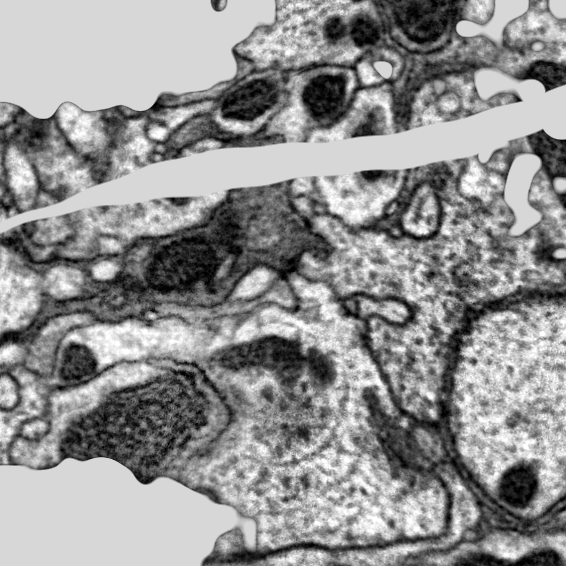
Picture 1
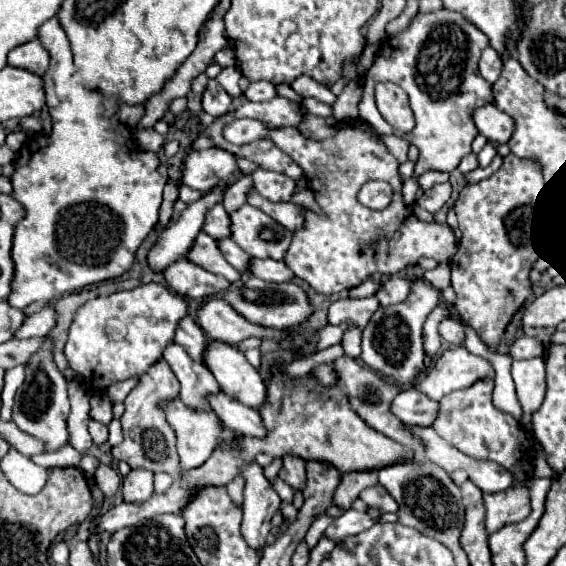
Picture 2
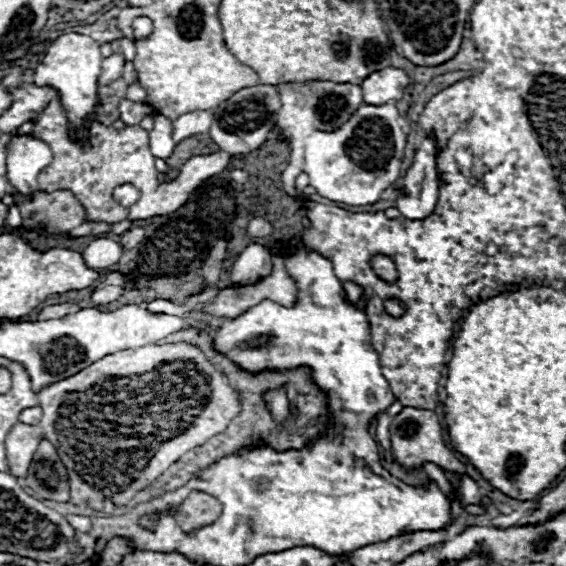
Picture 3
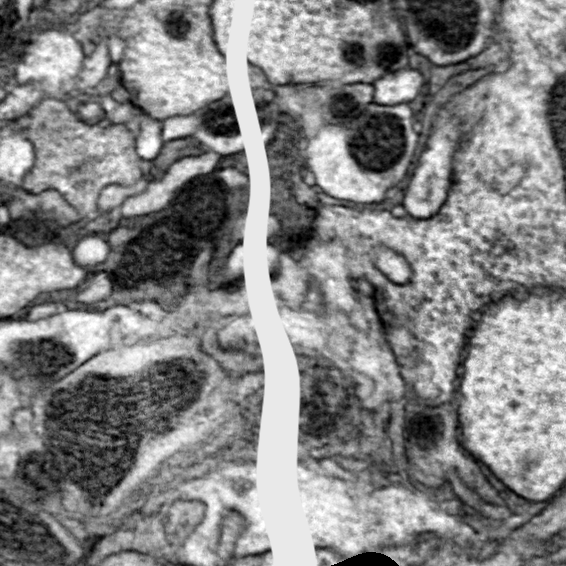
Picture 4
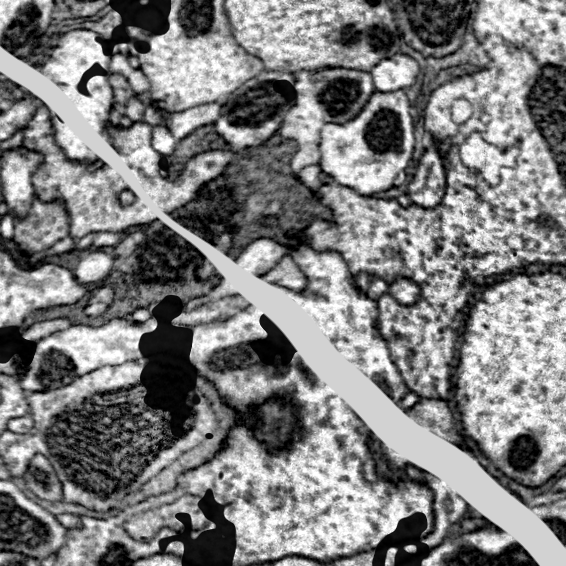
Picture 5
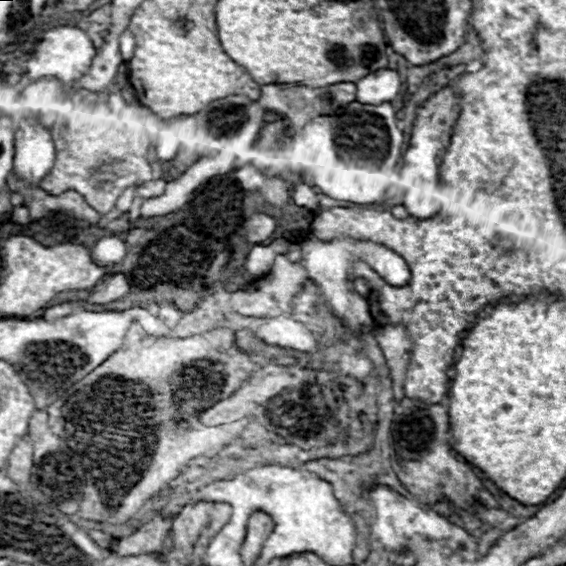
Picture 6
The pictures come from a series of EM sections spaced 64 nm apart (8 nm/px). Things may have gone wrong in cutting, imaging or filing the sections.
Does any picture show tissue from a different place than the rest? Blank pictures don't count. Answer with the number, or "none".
2

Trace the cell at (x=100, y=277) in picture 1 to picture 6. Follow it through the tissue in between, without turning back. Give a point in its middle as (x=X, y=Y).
(x=108, y=250)

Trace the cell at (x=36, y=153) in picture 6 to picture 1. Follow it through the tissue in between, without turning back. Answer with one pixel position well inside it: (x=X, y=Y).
(x=23, y=183)

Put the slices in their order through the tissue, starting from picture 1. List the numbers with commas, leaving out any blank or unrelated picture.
1, 5, 3, 4, 6

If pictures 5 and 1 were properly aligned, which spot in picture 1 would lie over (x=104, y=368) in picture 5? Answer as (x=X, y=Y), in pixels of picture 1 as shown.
(x=122, y=365)

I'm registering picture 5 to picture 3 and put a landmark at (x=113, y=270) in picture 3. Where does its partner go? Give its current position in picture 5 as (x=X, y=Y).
(x=103, y=281)

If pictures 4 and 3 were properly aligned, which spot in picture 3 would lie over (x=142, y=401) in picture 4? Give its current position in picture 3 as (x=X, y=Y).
(x=155, y=401)

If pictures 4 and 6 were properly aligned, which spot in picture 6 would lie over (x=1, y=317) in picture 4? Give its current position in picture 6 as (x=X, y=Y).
(x=18, y=319)

